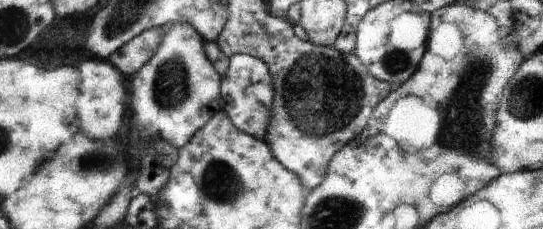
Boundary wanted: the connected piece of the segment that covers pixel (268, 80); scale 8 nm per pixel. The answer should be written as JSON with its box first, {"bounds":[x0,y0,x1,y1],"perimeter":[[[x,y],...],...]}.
{"bounds":[220,55,275,141],"perimeter":[[[251,55],[231,56],[228,72],[221,73],[220,77],[220,103],[221,111],[236,120],[236,128],[264,141],[275,112],[274,100],[275,80],[270,66]]]}

